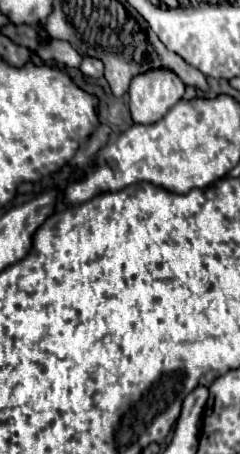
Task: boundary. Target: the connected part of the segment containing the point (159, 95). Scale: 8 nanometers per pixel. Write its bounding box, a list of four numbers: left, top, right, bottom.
[130,70,184,122]

